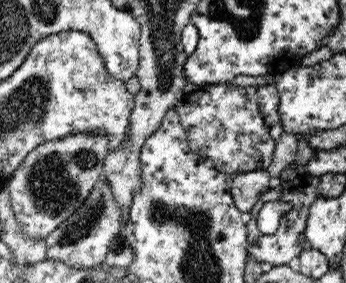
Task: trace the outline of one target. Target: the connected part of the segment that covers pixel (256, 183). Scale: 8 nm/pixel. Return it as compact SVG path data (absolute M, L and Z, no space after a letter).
M265 169L237 174L232 179L231 195L239 211L250 212L270 188L270 176Z

